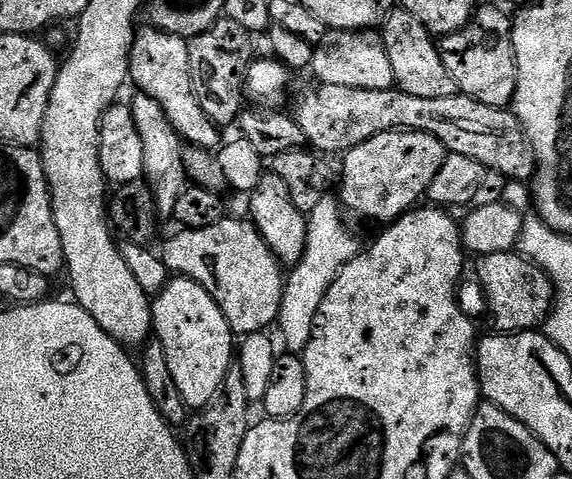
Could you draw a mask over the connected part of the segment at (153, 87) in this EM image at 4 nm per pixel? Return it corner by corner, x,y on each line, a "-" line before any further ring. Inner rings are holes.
139,29
134,36
130,53
129,81
135,82
141,93
152,96
152,100
156,100
160,108
164,108
164,116
168,116
172,128
187,147
217,151
224,141
223,131
215,122
208,120
204,108
200,108
200,100
196,100
187,39
163,30
145,29

